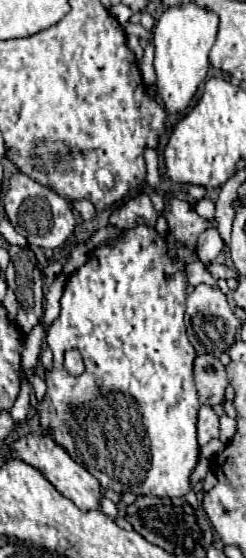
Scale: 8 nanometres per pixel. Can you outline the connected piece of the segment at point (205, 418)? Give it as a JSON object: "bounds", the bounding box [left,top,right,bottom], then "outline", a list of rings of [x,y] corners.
{"bounds":[197,405,219,445],"outline":[[[203,405],[199,409],[199,423],[197,423],[197,441],[199,445],[207,445],[211,439],[219,437],[219,417],[215,415],[213,407]]]}

